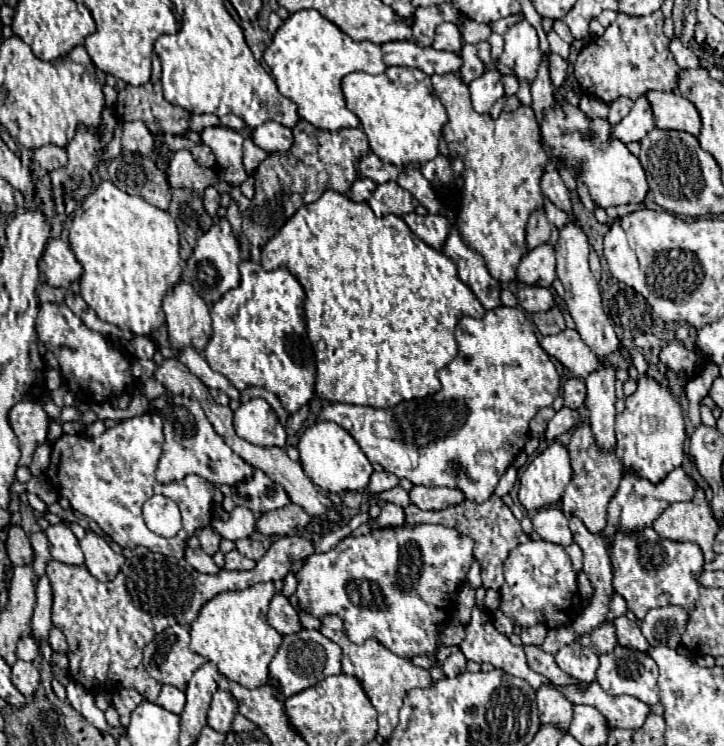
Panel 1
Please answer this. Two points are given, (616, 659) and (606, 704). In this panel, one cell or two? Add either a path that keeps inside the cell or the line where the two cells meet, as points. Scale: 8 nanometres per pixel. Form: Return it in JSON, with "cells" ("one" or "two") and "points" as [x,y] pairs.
{"cells":"two","points":[[595,682],[598,682],[599,686],[610,695],[629,695],[636,697],[636,699],[643,701],[649,706]]}

